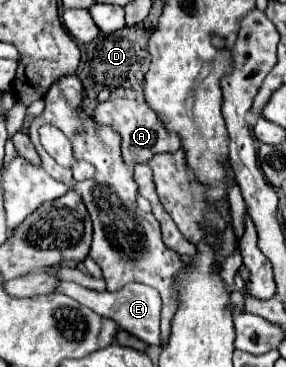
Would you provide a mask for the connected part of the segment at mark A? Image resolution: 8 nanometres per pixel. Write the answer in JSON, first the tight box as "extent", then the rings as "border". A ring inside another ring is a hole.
{"extent":[91,100,179,166],"border":[[[107,100],[107,102],[101,102],[95,108],[91,118],[93,118],[93,122],[97,122],[101,126],[109,126],[115,132],[119,132],[119,136],[121,136],[121,156],[123,156],[123,162],[127,166],[145,164],[155,154],[179,150],[179,138],[177,136],[167,136],[167,132],[163,132],[163,124],[159,124],[155,112],[151,112],[151,108],[147,108],[145,102],[141,104],[141,102],[135,102],[135,100]]]}

